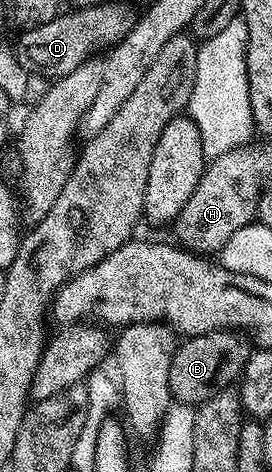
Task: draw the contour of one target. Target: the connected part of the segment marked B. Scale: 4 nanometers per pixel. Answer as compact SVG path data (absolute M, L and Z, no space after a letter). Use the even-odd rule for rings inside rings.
M231 329L205 332L189 337L175 349L172 366L169 368L169 390L171 397L180 404L197 406L229 387L241 377L242 368L250 357L252 346L249 341Z

